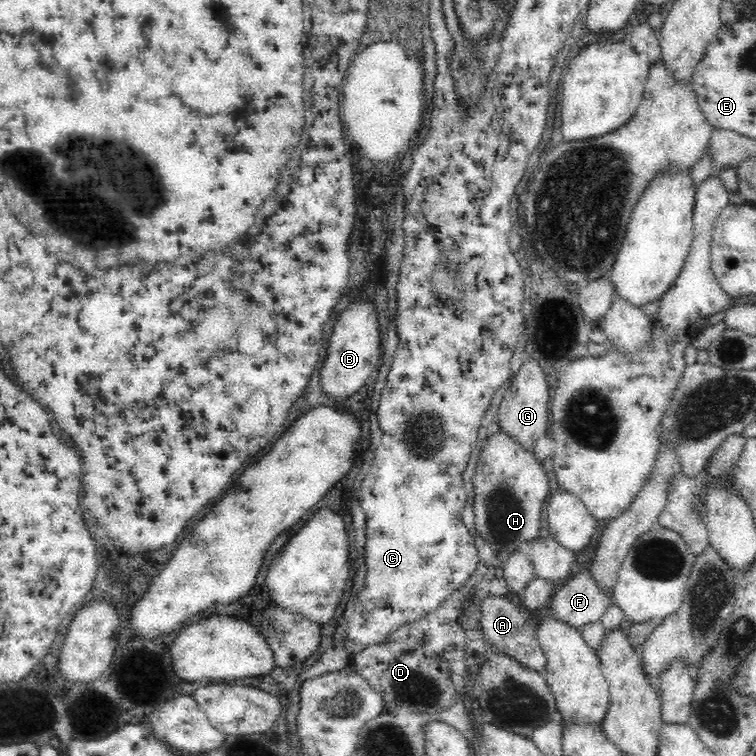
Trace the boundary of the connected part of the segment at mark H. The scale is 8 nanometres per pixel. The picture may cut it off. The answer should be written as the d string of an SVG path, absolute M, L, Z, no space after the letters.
M501 432L487 438L474 476L473 518L476 532L484 539L494 556L504 556L506 564L512 554L522 551L522 546L539 538L540 512L548 496L548 480L542 464L532 453L518 447L515 440Z

